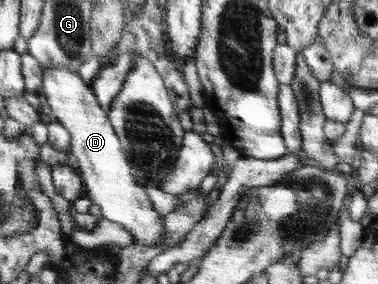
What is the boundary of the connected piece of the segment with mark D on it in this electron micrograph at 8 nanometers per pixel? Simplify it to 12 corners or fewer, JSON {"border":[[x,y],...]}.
{"border":[[42,70],[103,219],[156,246],[163,215],[135,182],[113,125],[78,72]]}

